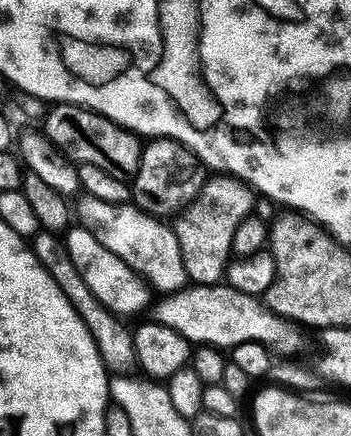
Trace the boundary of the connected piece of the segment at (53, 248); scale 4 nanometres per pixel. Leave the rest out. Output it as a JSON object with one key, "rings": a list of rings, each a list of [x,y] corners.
{"rings":[[[31,242],[29,248],[30,252],[40,261],[40,265],[44,265],[44,269],[48,269],[52,281],[56,281],[56,285],[60,285],[60,293],[64,293],[64,297],[68,297],[68,301],[72,301],[72,309],[76,309],[76,313],[80,313],[80,321],[84,321],[84,325],[88,325],[88,333],[92,333],[92,341],[96,341],[96,349],[104,361],[107,372],[117,376],[116,374],[126,375],[130,370],[135,370],[138,367],[138,358],[131,328],[129,326],[126,328],[122,324],[125,322],[119,316],[104,305],[100,305],[100,301],[96,301],[92,289],[88,289],[88,285],[84,285],[84,277],[80,277],[80,273],[76,273],[76,265],[72,265],[72,257],[68,257],[65,242]]]}

